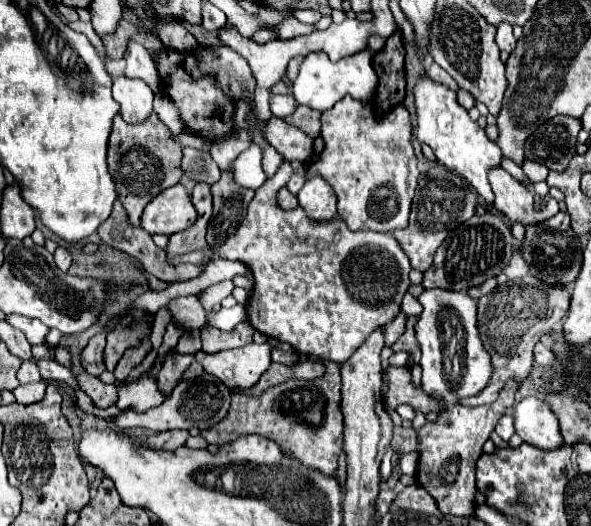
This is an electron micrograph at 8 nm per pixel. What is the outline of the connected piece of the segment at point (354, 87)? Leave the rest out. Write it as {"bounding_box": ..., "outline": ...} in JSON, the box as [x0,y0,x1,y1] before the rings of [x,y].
{"bounding_box":[291,50,377,110],"outline":[[[363,50],[351,56],[341,58],[339,62],[331,62],[327,58],[327,54],[317,52],[317,54],[309,54],[299,68],[299,74],[295,78],[295,82],[291,84],[291,92],[297,100],[297,104],[305,104],[311,106],[315,110],[327,110],[333,108],[335,102],[339,102],[345,94],[355,96],[357,100],[369,100],[375,94],[375,86],[377,86],[377,74],[371,66],[371,52]]]}

